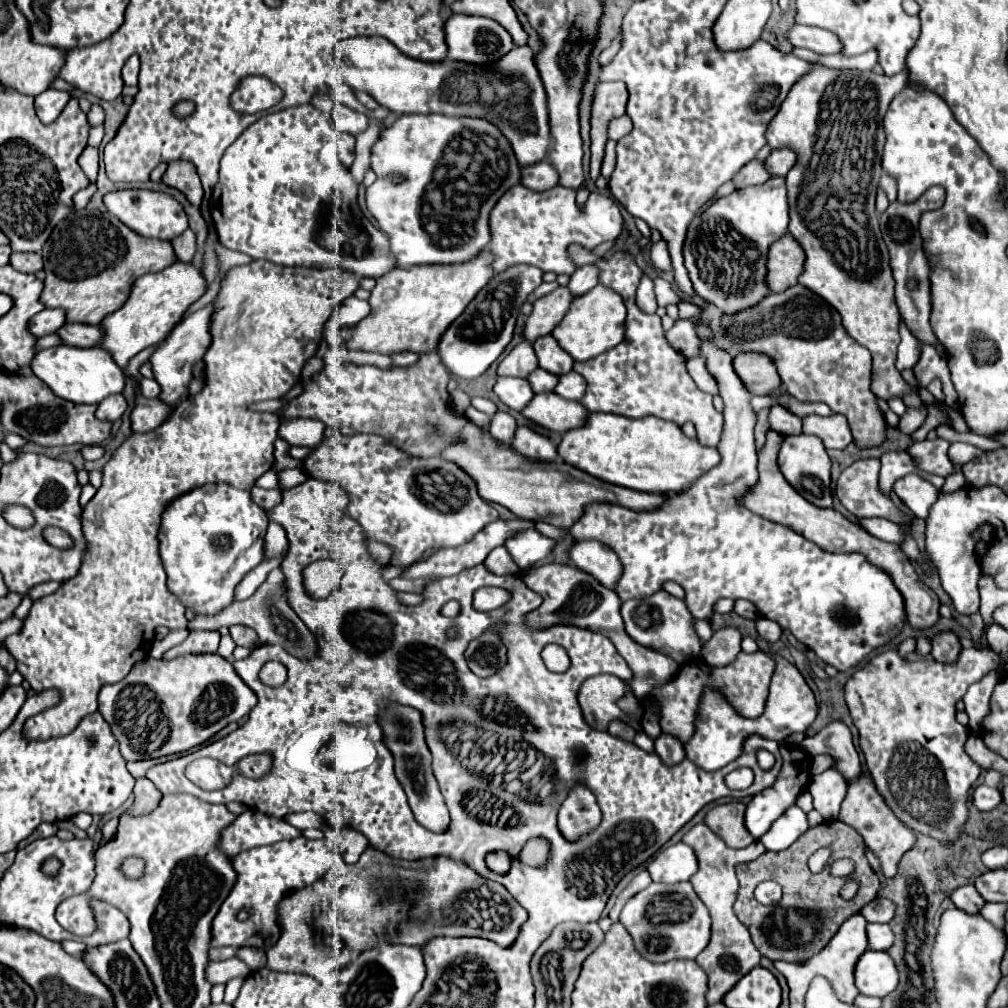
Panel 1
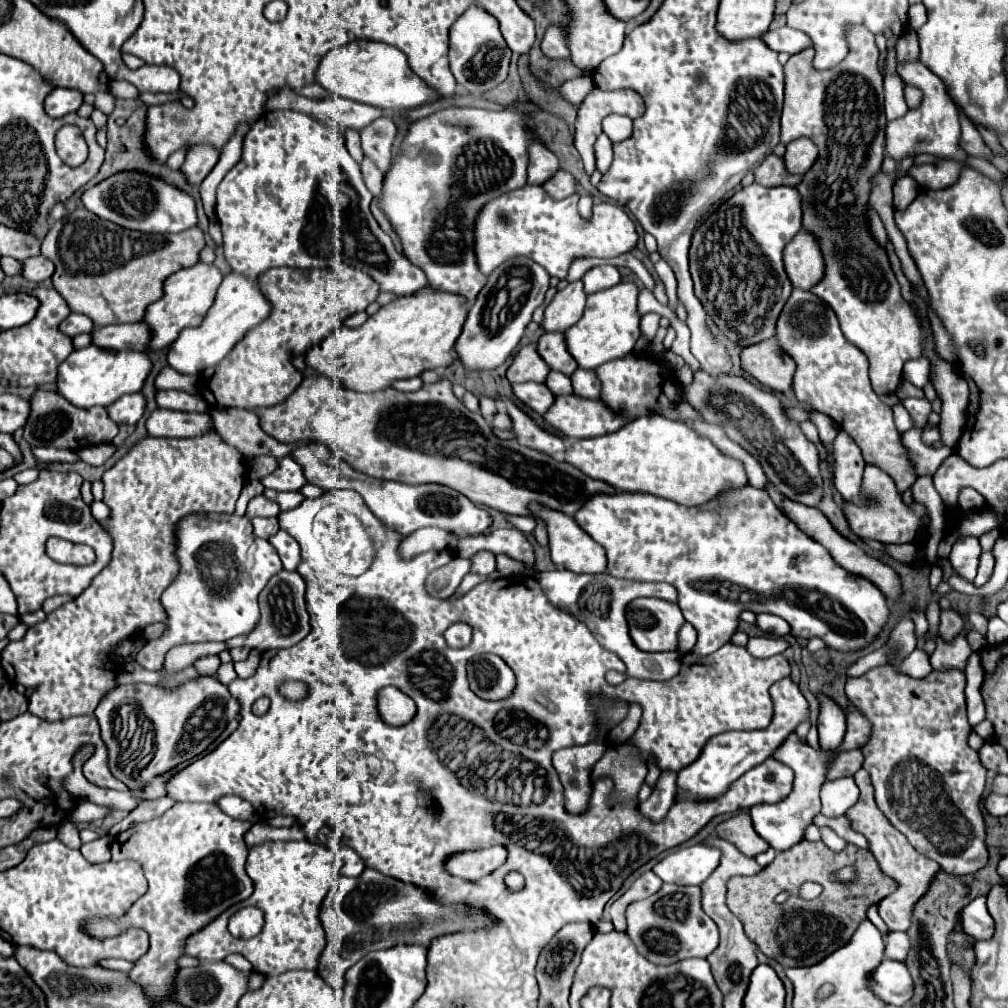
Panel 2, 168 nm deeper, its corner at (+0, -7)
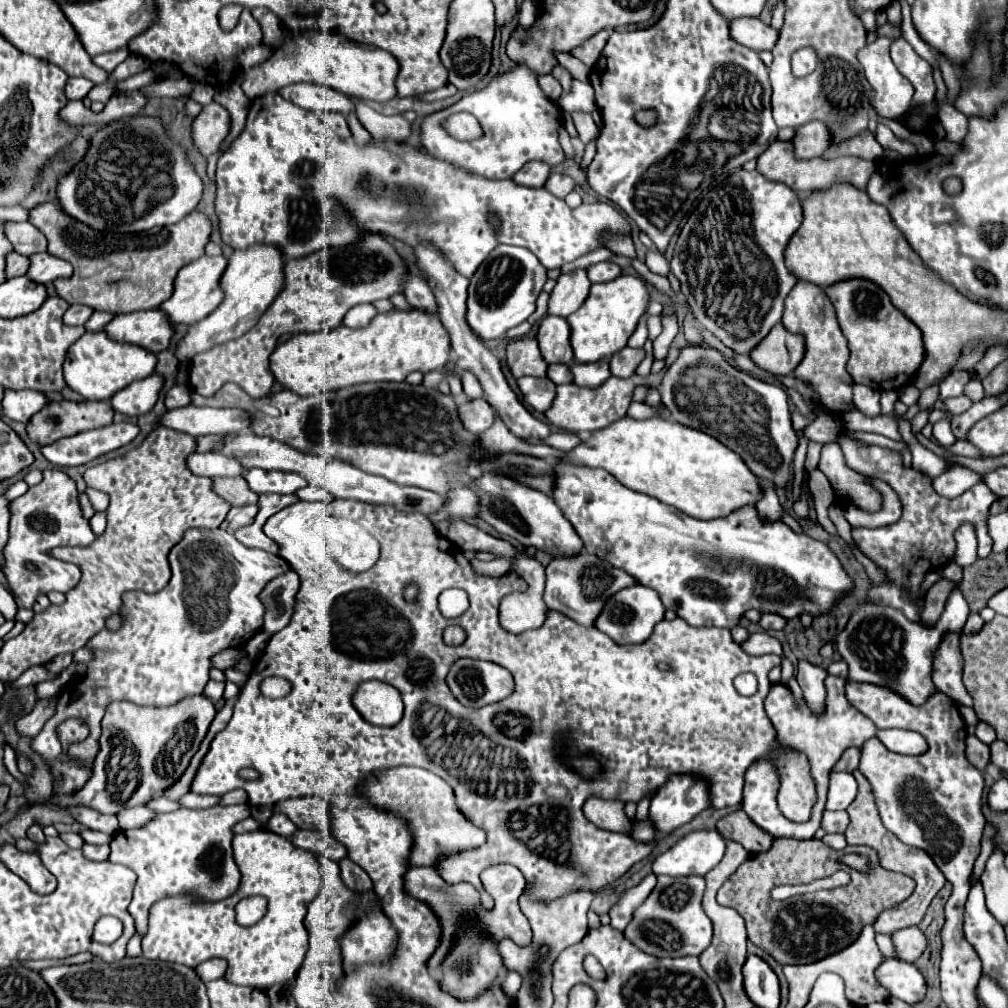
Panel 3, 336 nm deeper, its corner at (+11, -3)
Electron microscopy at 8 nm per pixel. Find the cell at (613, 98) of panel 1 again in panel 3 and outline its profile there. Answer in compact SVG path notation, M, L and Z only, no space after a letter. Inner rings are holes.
M578 79L572 83L572 91L566 97L562 97L558 103L568 113L592 113L592 111L596 111L596 99L594 99L592 85L578 81Z

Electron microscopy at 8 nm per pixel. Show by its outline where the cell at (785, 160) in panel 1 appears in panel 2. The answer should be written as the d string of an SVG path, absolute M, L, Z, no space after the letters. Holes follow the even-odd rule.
M801 137L801 139L795 139L791 145L787 145L787 153L785 153L785 163L787 163L787 169L791 173L807 173L813 163L817 161L817 145L813 139L807 139L807 137Z

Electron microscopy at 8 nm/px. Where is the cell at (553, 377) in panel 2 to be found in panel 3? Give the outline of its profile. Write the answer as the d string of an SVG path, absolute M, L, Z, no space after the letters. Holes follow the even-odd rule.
M550 365L548 379L552 379L556 385L564 385L564 383L572 383L572 373L568 365Z

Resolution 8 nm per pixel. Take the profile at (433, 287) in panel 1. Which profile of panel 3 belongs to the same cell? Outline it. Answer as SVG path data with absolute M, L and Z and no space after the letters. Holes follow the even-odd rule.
M420 309L378 313L368 327L360 329L340 325L322 333L300 333L278 345L270 355L270 367L276 381L298 395L320 395L372 381L404 381L412 371L426 373L442 369L448 361L448 331L434 313Z

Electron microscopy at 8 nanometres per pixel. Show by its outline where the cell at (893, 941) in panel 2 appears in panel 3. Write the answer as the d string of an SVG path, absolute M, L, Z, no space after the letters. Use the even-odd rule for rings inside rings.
M908 927L892 933L892 943L898 959L908 963L916 961L926 949L926 937L918 927Z

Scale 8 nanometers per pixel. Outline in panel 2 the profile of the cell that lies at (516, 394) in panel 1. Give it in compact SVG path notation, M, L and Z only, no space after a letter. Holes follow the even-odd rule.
M519 383L513 385L513 391L525 405L529 405L533 411L541 415L547 413L547 409L555 401L555 395L543 383Z

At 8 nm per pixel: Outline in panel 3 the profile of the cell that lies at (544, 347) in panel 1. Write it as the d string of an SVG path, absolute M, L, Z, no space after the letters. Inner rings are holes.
M544 317L536 335L540 353L546 363L574 361L570 347L570 327L562 317Z

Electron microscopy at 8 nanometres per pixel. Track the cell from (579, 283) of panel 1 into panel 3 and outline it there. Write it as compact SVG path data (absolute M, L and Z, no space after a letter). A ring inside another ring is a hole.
M606 261L606 263L594 263L586 271L588 271L588 279L592 283L606 283L606 281L616 279L622 273L620 267L614 265L614 263L610 263L610 261Z

